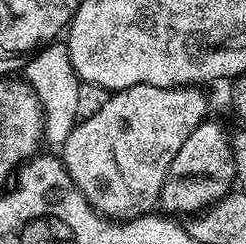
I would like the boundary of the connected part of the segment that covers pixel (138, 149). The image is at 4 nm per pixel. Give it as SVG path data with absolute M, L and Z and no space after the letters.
M140 84L133 86L127 90L119 90L111 93L110 98L95 114L90 114L81 119L78 125L74 127L73 132L68 136L68 140L60 147L60 157L62 163L66 166L66 171L72 176L74 186L81 191L89 202L94 206L94 209L107 217L117 219L127 219L137 217L140 214L151 213L159 205L162 197L162 185L168 176L168 168L172 168L172 160L176 160L176 152L180 152L180 147L184 145L184 140L188 140L188 136L192 136L192 132L201 122L207 121L206 114L206 94L205 89L199 88L197 85L191 86L173 86L172 88L156 88L148 84Z

